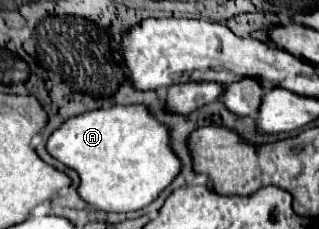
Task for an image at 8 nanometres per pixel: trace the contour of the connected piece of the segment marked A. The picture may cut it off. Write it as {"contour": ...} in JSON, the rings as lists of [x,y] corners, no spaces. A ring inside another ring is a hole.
{"contour":[[[113,105],[71,117],[47,141],[47,151],[81,177],[79,195],[107,213],[139,211],[181,173],[181,159],[171,149],[171,129],[159,123],[147,105]]]}

